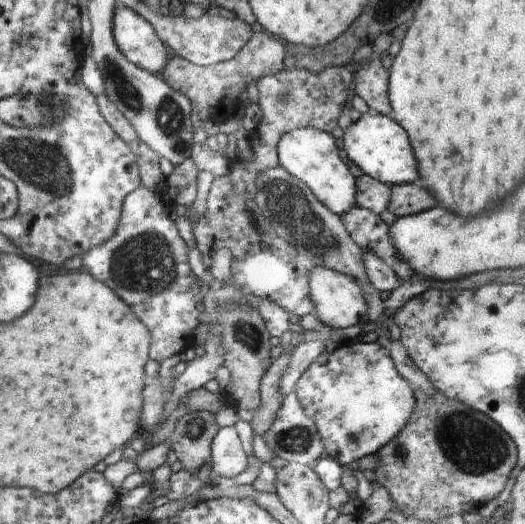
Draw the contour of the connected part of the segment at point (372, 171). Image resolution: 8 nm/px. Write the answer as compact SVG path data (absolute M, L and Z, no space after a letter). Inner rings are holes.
M366 112L358 120L343 130L342 146L348 160L362 170L364 175L391 185L412 184L418 178L417 164L413 148L406 138L406 132L400 128L392 115Z

